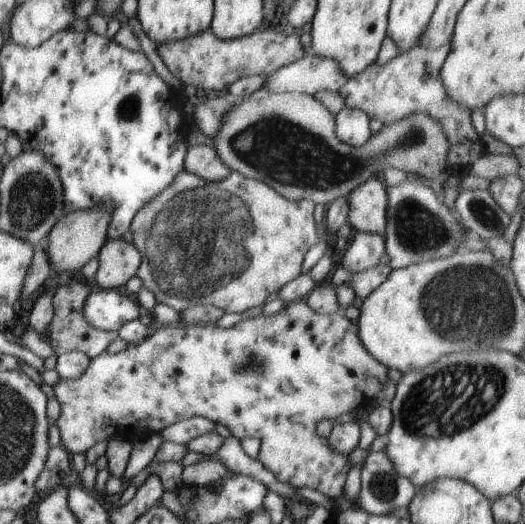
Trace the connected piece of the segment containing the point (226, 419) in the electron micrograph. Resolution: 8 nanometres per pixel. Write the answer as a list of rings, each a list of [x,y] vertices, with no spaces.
[[[303,300],[286,304],[277,314],[259,315],[258,317],[239,321],[229,328],[221,328],[215,325],[187,325],[182,323],[168,324],[165,326],[156,326],[154,333],[144,341],[136,345],[129,345],[120,353],[108,354],[103,351],[99,356],[91,358],[87,370],[80,378],[74,380],[64,380],[60,378],[54,386],[55,398],[60,404],[61,414],[57,424],[54,427],[56,432],[56,441],[67,450],[71,458],[75,454],[85,454],[97,443],[104,440],[110,440],[113,436],[119,435],[127,437],[132,442],[138,437],[149,437],[154,433],[161,433],[170,425],[176,424],[183,419],[200,416],[207,418],[210,422],[221,424],[229,430],[229,433],[235,438],[257,438],[261,441],[261,450],[259,450],[258,460],[267,468],[280,482],[292,485],[297,488],[311,488],[321,494],[334,500],[342,495],[345,490],[345,482],[350,472],[351,462],[349,455],[341,452],[333,452],[329,448],[329,440],[317,434],[317,424],[322,420],[335,420],[347,412],[355,412],[362,406],[367,398],[374,398],[378,392],[381,392],[383,386],[389,380],[389,367],[382,365],[375,357],[369,354],[369,351],[361,342],[358,326],[354,324],[342,311],[330,315],[324,315],[315,312],[307,302]]]

